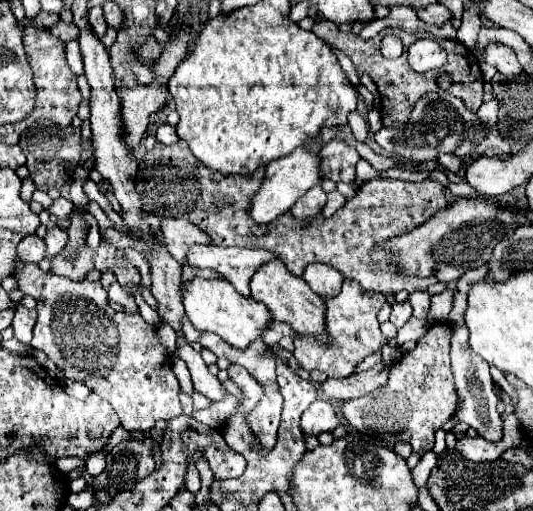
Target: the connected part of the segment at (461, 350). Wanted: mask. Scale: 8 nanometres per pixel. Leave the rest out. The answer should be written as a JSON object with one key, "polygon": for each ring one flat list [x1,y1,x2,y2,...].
{"polygon":[[457,326,453,330,453,338,451,338,451,368,453,368,453,376,455,376,455,386,457,386,457,396,459,396,459,406,457,406,457,420,475,428,479,432,479,436,487,438,489,442,499,442,499,438,503,438,503,422,501,422,501,414,497,412,497,392,489,374,489,364,479,358,477,354,473,354,473,350,469,348,469,334,465,326]]}

